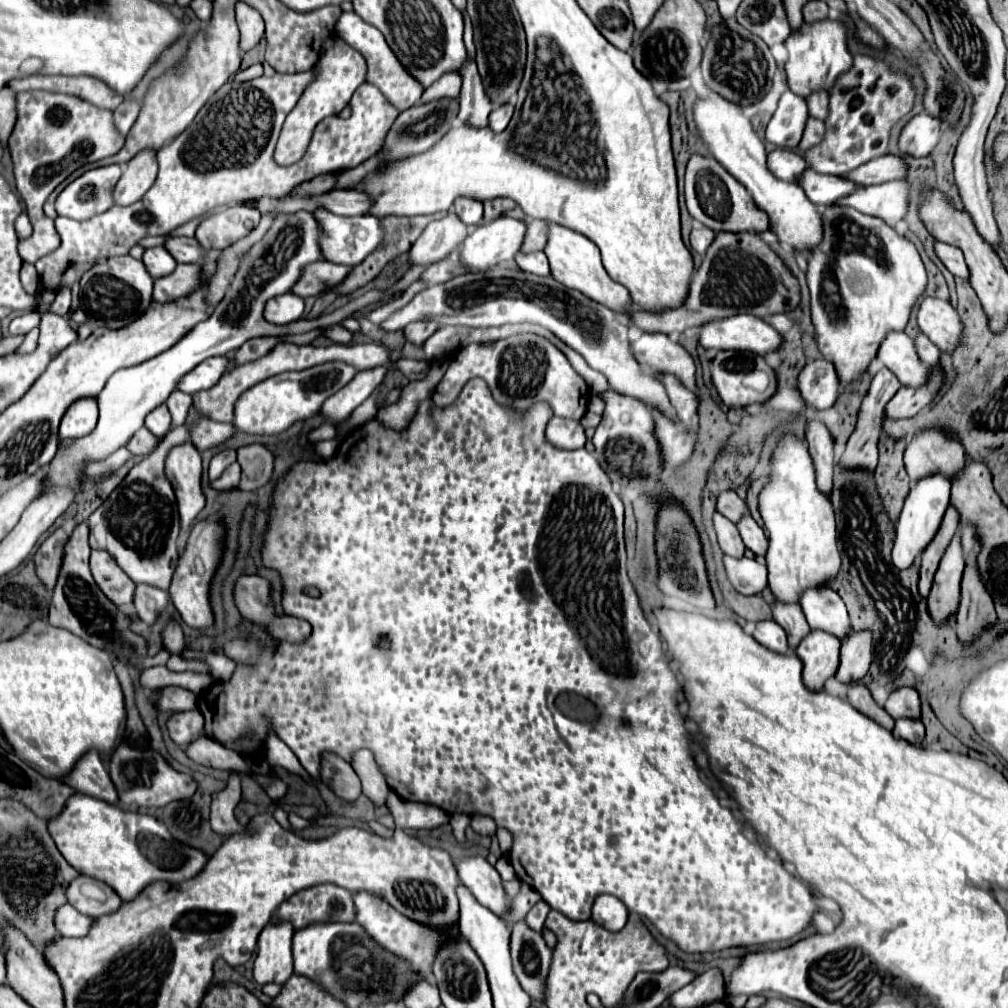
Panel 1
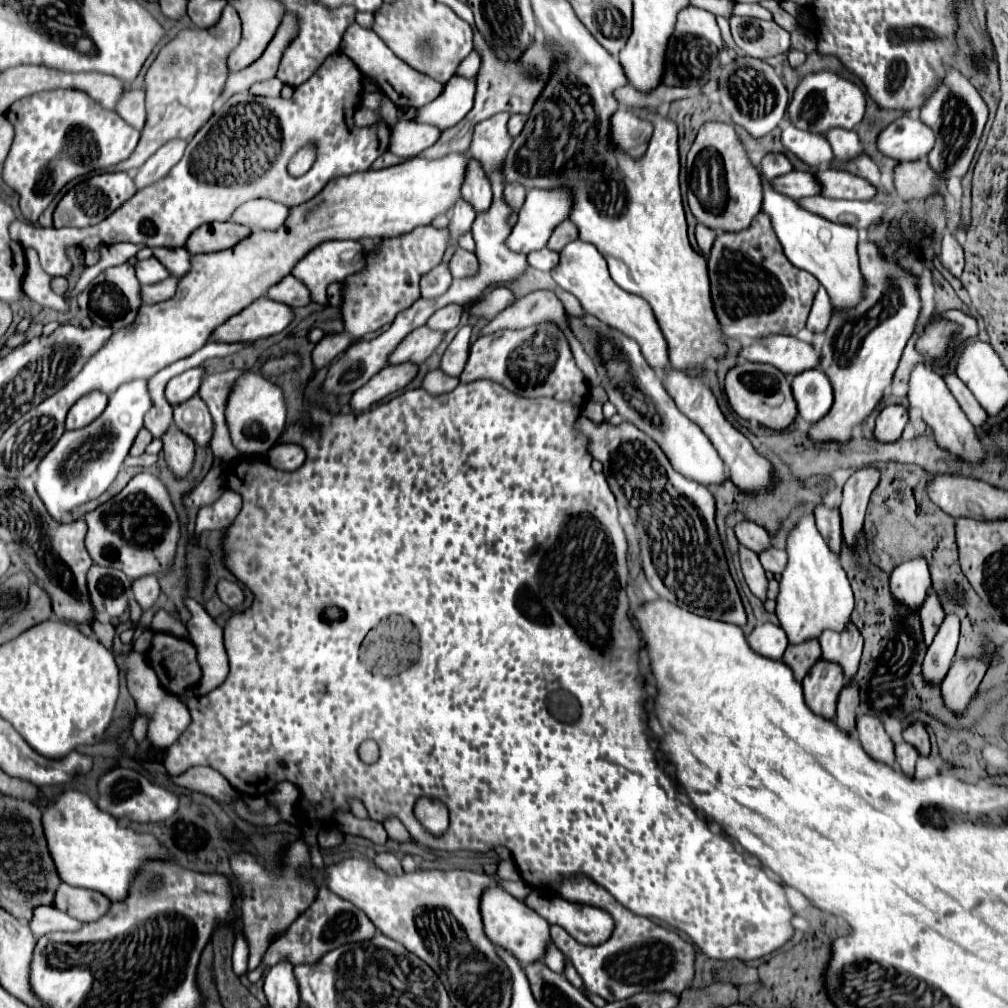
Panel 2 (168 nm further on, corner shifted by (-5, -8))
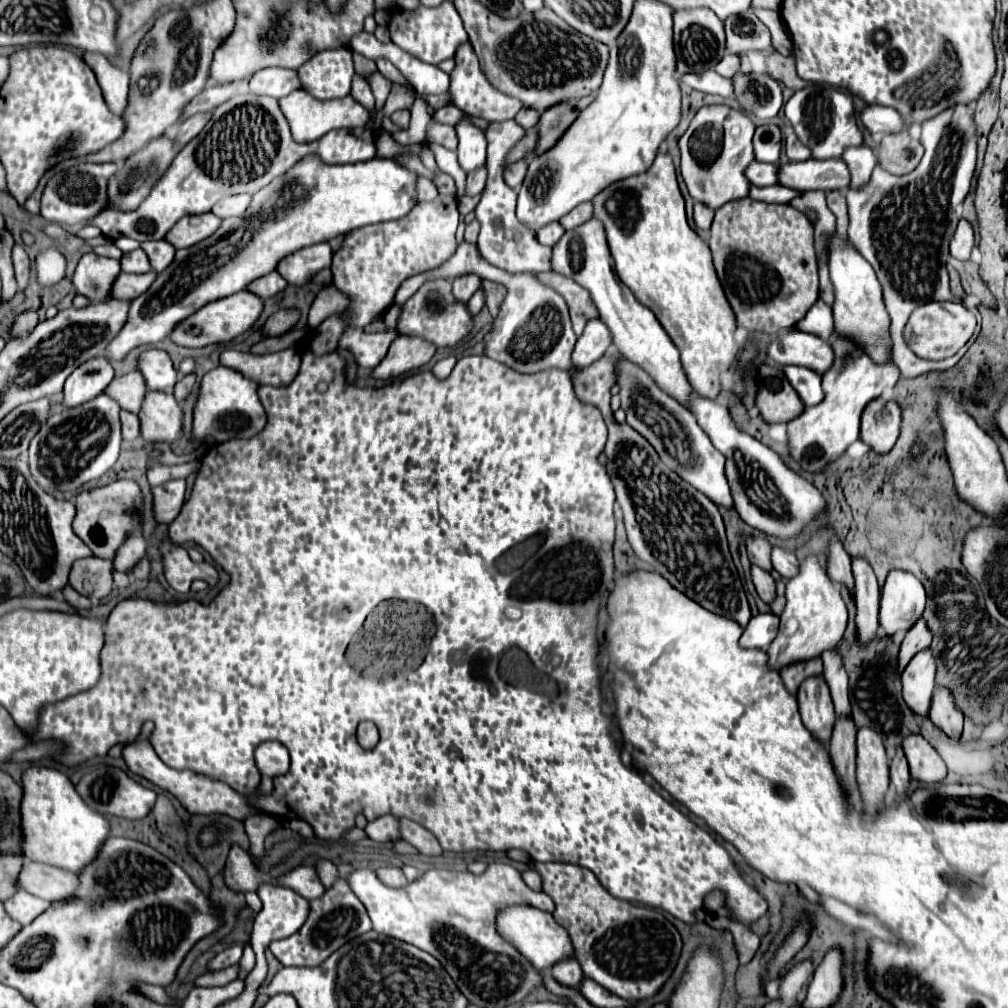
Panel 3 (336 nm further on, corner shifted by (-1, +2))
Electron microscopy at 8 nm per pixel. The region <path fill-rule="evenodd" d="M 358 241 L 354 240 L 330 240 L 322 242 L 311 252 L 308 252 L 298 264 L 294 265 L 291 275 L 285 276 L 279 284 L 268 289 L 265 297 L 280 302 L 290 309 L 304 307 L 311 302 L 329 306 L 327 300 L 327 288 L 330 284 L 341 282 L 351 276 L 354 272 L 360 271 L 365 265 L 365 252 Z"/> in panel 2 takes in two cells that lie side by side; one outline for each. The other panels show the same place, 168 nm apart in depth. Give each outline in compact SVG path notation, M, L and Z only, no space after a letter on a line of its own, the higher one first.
M330 240L322 242L316 246L311 252L308 252L298 264L294 265L291 276L300 283L304 284L310 292L311 302L322 305L323 307L329 306L327 300L327 288L330 284L341 282L351 276L354 272L360 271L365 265L365 252L358 241L354 240Z
M288 275L280 280L279 284L268 289L265 297L276 302L280 302L290 309L304 307L311 304L310 292L300 280L296 280L294 276Z

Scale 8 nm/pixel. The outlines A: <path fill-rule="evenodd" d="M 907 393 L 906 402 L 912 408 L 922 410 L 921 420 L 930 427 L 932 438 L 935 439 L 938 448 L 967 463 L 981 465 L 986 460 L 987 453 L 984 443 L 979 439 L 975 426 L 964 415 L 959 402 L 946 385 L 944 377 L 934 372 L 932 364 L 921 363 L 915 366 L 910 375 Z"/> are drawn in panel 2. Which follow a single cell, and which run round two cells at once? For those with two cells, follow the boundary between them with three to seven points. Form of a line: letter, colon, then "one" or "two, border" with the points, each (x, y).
A: one

